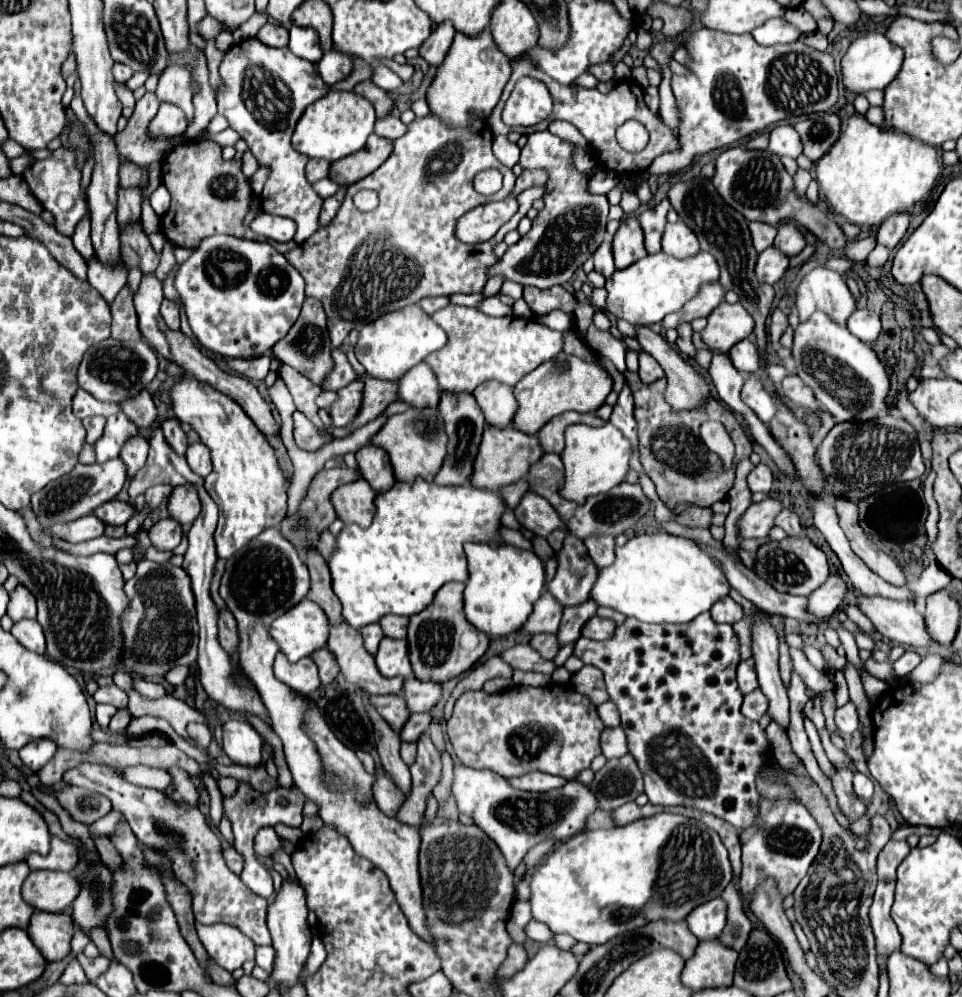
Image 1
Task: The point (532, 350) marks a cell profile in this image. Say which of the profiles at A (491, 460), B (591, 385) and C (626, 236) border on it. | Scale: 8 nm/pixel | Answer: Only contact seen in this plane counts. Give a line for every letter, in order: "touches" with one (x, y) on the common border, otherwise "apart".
A: apart
B: touches (537, 366)
C: apart

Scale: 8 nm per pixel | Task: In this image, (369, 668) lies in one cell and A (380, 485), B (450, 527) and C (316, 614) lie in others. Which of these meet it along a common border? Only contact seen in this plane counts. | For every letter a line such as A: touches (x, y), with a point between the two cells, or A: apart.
A: apart
B: touches (351, 626)
C: touches (328, 634)

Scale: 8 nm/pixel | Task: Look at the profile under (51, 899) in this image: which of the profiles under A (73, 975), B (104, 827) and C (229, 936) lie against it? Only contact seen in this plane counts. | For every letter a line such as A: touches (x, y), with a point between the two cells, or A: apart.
A: apart
B: apart
C: apart

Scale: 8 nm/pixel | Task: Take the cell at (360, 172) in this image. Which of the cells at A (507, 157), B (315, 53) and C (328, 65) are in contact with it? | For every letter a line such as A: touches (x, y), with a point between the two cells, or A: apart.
A: apart
B: apart
C: apart

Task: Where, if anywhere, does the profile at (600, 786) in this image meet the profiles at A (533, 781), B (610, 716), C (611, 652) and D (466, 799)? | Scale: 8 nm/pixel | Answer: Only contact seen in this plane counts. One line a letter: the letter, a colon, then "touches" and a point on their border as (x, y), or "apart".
A: apart
B: apart
C: touches (639, 769)
D: touches (595, 796)

